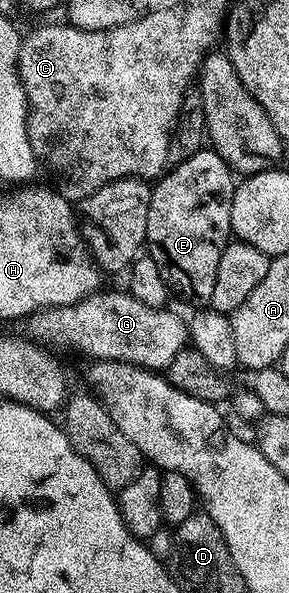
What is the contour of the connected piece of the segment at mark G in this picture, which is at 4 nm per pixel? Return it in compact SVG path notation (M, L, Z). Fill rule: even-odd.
M102 290L74 304L64 304L61 308L47 308L40 312L34 312L27 320L27 324L29 324L27 336L33 342L49 342L45 340L54 340L57 344L69 342L83 355L89 356L90 361L122 360L128 364L137 364L140 368L168 370L171 362L175 362L177 355L186 351L187 345L190 343L186 321L180 320L175 313L169 311L168 307L143 306L143 302L139 302L125 290L121 290L121 292Z

